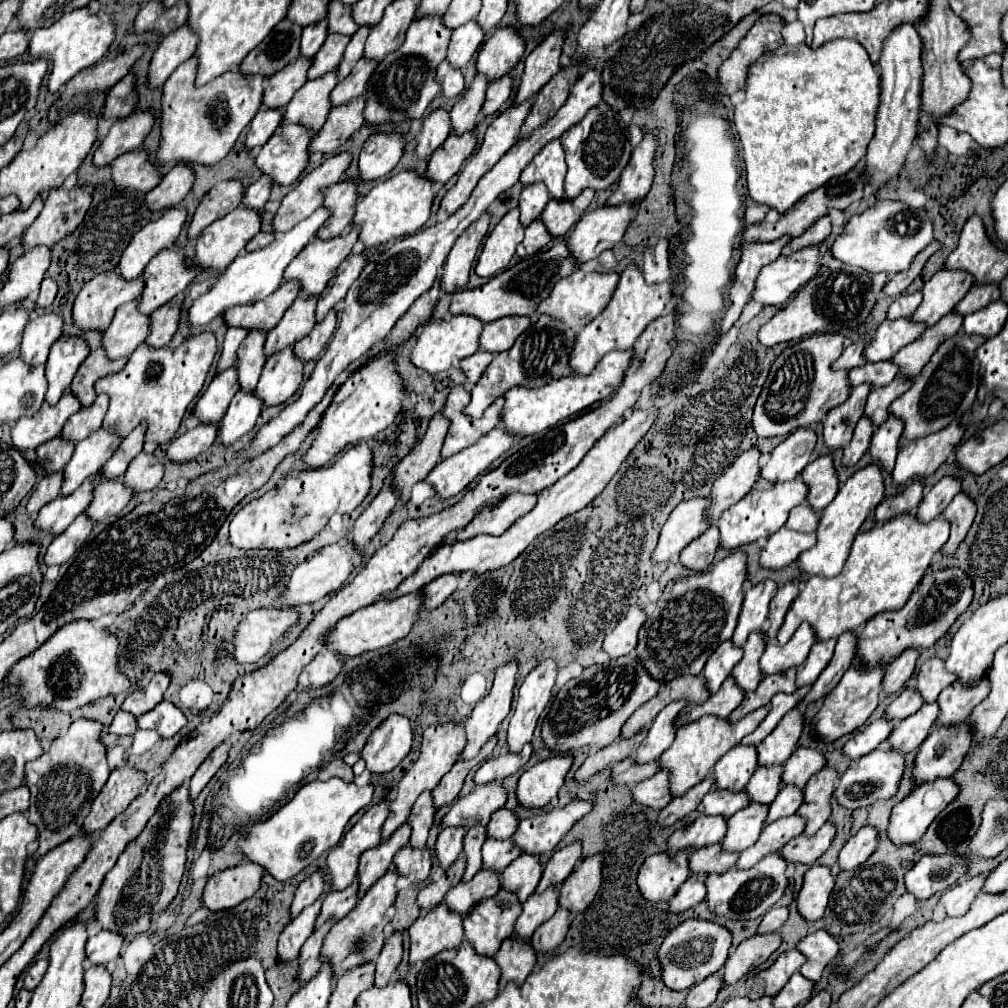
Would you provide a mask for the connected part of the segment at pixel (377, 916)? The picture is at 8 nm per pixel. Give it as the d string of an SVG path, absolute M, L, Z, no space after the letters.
M388 870L368 892L366 896L356 904L356 908L342 920L338 920L328 936L324 938L324 944L322 944L322 956L320 956L320 962L322 964L330 964L332 966L332 978L334 982L338 982L340 976L344 976L348 970L356 968L356 966L362 966L362 964L368 964L372 960L378 958L382 946L384 946L384 926L388 924L388 916L386 916L386 910L394 904L394 898L396 898L396 870Z

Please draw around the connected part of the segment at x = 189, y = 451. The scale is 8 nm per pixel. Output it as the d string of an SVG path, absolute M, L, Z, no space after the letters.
M196 426L186 434L174 438L166 450L166 458L172 464L184 464L204 454L216 440L216 426Z

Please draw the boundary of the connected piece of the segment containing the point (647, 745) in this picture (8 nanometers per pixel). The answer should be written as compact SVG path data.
M684 700L680 702L672 702L668 704L658 716L656 720L652 722L652 726L648 728L648 736L644 738L644 742L638 746L638 752L636 752L636 758L634 762L636 764L644 764L644 762L652 762L656 758L660 758L662 752L668 750L668 746L674 742L674 718L676 714L684 708Z

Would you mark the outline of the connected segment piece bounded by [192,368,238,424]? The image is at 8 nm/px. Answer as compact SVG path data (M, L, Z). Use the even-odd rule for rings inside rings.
M228 368L214 376L206 392L196 402L192 414L198 418L200 424L216 424L224 416L224 410L228 410L236 392L238 392L236 368Z

